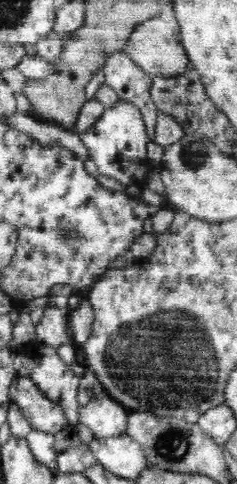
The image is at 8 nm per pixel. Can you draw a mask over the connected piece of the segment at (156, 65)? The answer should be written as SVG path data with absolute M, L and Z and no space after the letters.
M156 17L143 21L131 31L122 51L126 52L150 77L175 78L183 76L190 67L190 60L181 39L178 20Z

